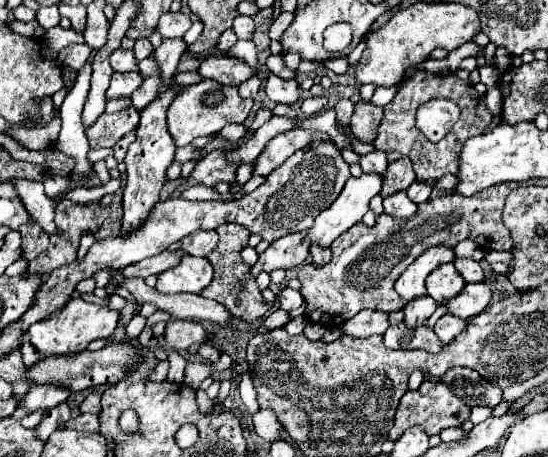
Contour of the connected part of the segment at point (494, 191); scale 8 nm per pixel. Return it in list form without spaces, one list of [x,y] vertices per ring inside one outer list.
[[[495,184],[493,188],[485,188],[469,198],[457,196],[457,192],[437,196],[425,204],[419,204],[419,210],[409,218],[391,218],[381,214],[371,228],[357,222],[331,244],[333,258],[329,264],[321,268],[305,264],[299,268],[299,292],[307,304],[307,318],[311,318],[313,324],[337,328],[363,308],[381,312],[401,310],[405,304],[401,304],[401,296],[397,296],[393,284],[405,272],[405,268],[431,246],[455,246],[461,240],[471,238],[481,250],[511,250],[513,240],[501,214],[505,198],[517,186],[519,184]]]

